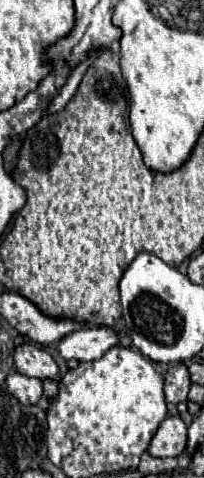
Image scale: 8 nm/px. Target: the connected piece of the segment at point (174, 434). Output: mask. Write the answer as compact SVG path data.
M180 415L166 417L158 427L158 433L150 441L148 453L160 459L178 457L186 449L186 441L188 441L188 425L182 421L182 417Z

